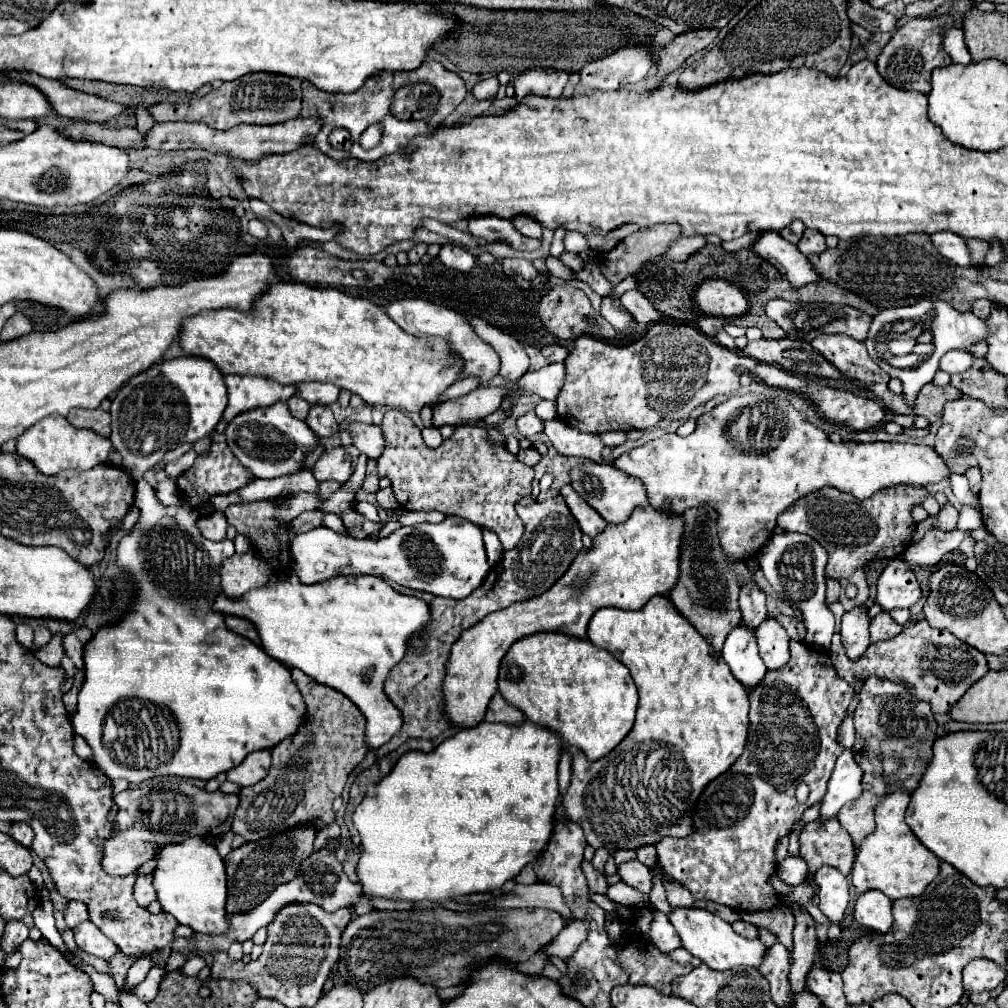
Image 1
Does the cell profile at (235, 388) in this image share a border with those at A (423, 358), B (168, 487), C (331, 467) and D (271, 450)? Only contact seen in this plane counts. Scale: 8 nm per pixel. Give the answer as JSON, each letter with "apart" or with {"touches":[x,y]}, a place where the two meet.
{"A":{"touches":[262,376]},"B":"apart","C":"apart","D":{"touches":[258,407]}}

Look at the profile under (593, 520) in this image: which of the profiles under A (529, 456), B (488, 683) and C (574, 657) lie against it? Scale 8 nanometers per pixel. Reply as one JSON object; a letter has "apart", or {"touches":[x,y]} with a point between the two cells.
{"A":"apart","B":{"touches":[601,532]},"C":"apart"}

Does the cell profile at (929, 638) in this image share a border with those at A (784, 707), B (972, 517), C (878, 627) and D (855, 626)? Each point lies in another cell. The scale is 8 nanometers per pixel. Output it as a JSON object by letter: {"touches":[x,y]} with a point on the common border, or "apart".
{"A":{"touches":[837,672]},"B":"apart","C":{"touches":[890,637]},"D":{"touches":[847,655]}}

